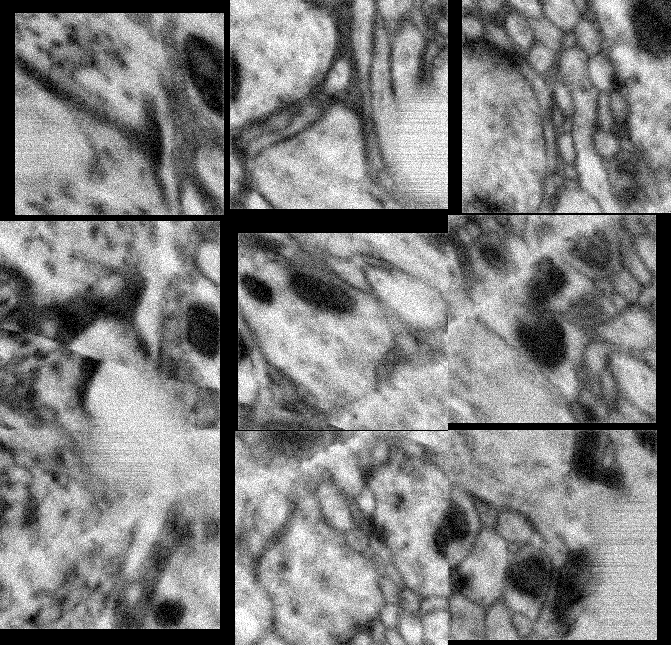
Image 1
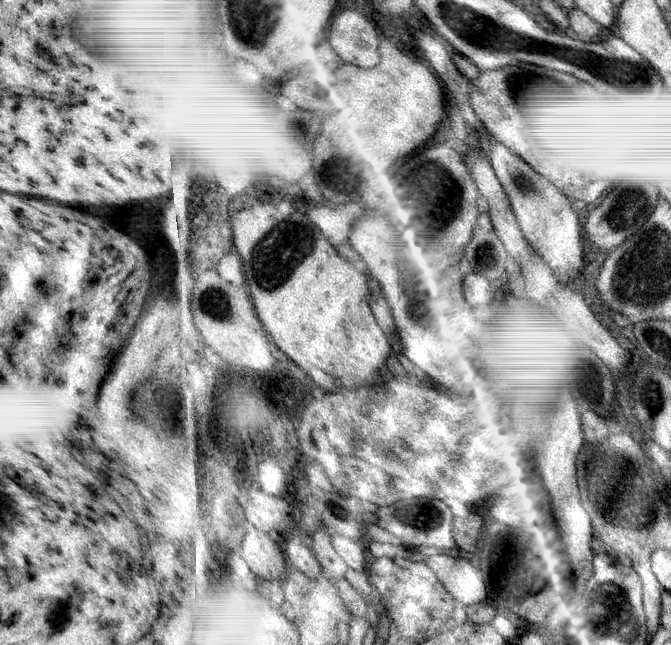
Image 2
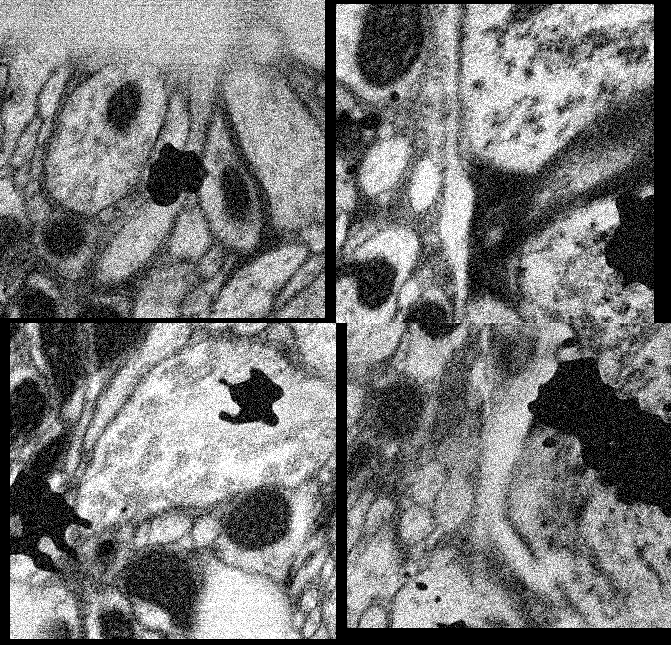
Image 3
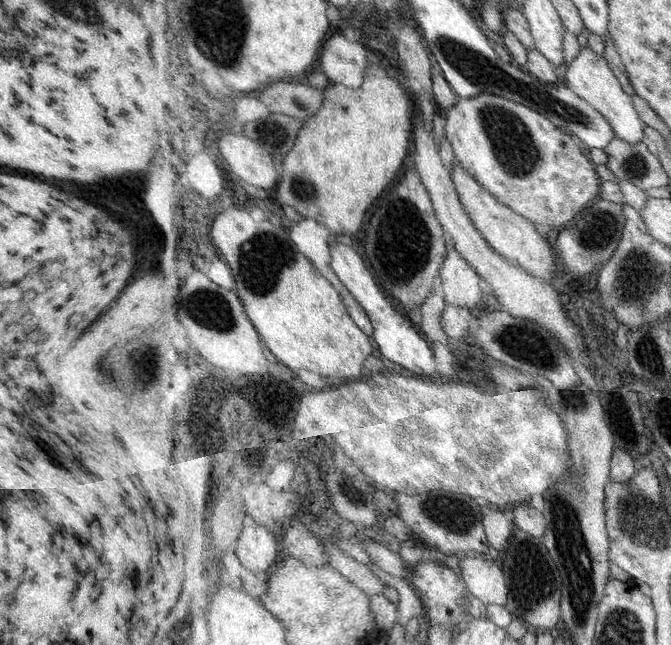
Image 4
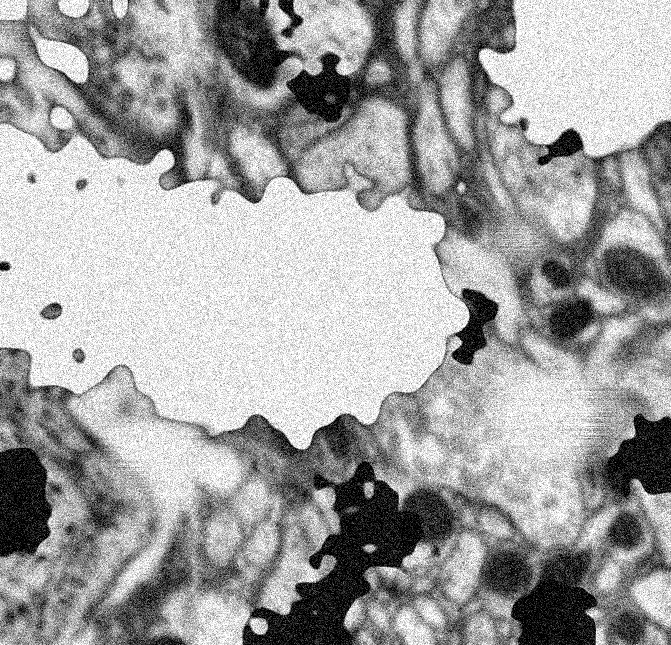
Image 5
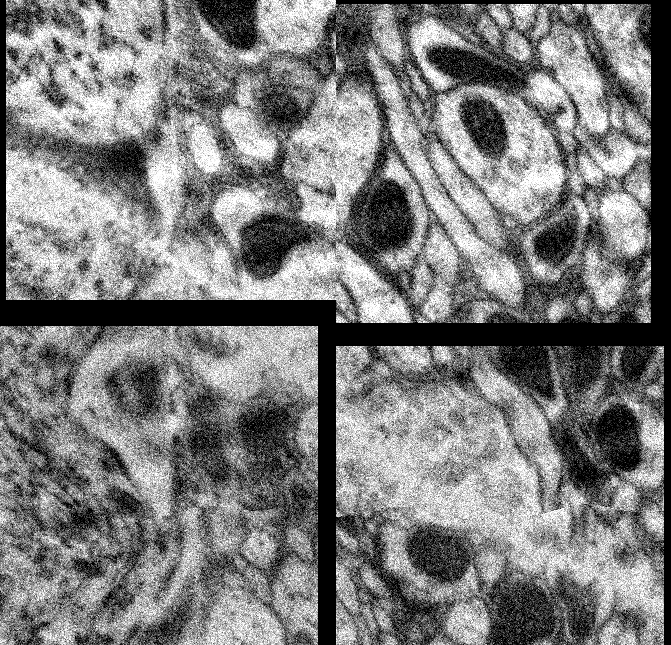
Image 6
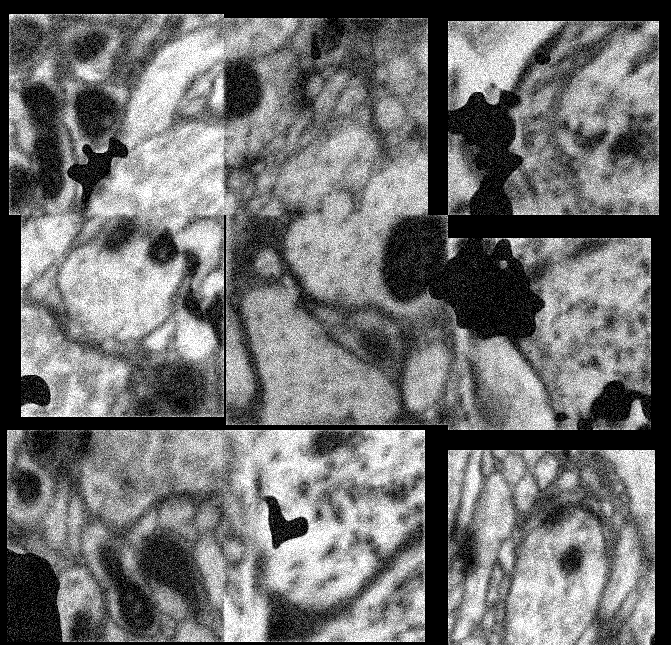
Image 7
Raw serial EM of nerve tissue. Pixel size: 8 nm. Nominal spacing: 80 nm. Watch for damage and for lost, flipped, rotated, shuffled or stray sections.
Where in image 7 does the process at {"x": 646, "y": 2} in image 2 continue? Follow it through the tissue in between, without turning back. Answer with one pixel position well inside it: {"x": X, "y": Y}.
{"x": 492, "y": 518}

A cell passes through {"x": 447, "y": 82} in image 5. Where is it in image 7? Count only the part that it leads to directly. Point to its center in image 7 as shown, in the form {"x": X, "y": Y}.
{"x": 626, "y": 562}

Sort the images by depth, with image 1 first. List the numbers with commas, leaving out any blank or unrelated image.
1, 5, 7, 3, 6, 4, 2

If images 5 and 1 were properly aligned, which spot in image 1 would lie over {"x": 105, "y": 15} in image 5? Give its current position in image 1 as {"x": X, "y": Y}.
{"x": 63, "y": 26}

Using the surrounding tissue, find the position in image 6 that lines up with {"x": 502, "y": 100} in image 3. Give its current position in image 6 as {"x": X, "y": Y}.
{"x": 121, "y": 65}

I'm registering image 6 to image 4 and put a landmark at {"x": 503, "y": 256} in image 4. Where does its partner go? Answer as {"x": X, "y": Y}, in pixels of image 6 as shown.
{"x": 483, "y": 246}

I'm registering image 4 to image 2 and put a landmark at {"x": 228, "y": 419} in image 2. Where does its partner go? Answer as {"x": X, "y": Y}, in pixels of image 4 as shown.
{"x": 210, "y": 418}

